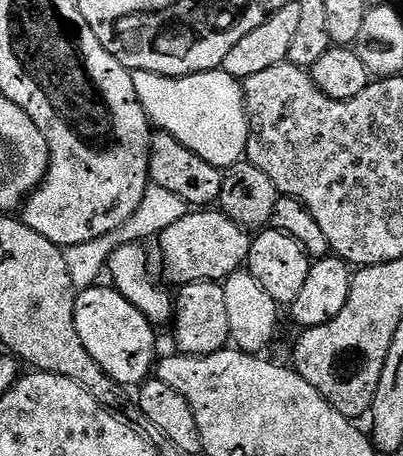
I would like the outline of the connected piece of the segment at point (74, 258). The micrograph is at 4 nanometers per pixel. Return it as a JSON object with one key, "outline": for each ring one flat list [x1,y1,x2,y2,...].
{"outline":[[151,184,147,188,139,208,135,208,135,216,131,216,131,220,127,220,127,224,115,228,115,232,107,232,107,236,99,236,99,240,87,240,87,244,64,247,67,272,71,272,71,284,74,290,80,292,98,285,100,278,97,277,103,274,108,267,109,258,113,255,114,250,126,246,129,242,140,243,145,240,141,238,156,239,167,228,171,228,171,224,183,220,183,216,190,213,190,210,190,206,183,200,179,200,179,196,174,196,169,189]]}

